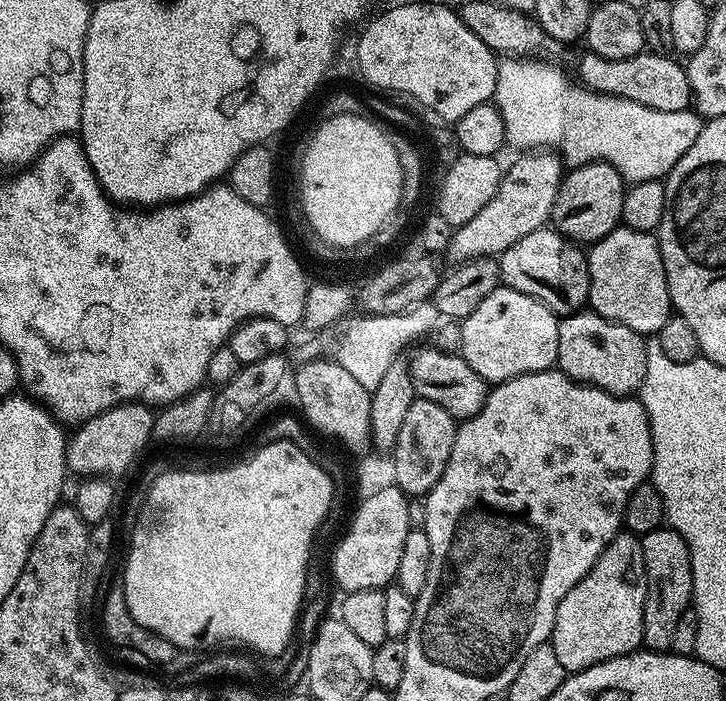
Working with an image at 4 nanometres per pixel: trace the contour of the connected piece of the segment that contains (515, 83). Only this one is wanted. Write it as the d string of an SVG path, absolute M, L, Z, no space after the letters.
M504 58L498 63L494 103L504 123L505 141L507 141L509 145L513 144L516 150L544 150L549 148L555 150L561 161L568 166L593 164L601 160L610 166L614 166L614 170L618 170L618 174L622 179L629 185L634 185L638 182L646 182L647 180L664 180L670 169L678 162L678 158L682 158L682 154L686 154L686 150L690 150L690 146L694 146L698 134L704 129L705 121L701 119L695 111L667 112L666 110L650 110L650 106L642 106L638 102L630 102L626 98L607 96L601 92L595 92L594 90L584 87L583 84L573 79L571 75L568 77L558 65L547 64L546 61L547 59L544 58Z

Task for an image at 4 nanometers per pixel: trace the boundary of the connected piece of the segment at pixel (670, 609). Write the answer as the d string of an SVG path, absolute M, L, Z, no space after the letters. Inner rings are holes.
M661 526L639 537L644 555L644 569L648 579L648 593L644 603L644 621L642 634L643 647L649 652L666 652L673 647L676 631L680 628L680 619L684 611L689 611L692 603L692 563L686 538L673 528Z

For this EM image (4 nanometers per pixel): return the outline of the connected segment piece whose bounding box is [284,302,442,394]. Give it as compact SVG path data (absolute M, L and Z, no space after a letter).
M425 302L415 304L402 313L394 313L389 316L362 314L362 317L351 320L347 321L349 324L342 331L338 331L340 329L333 326L307 335L304 340L300 340L296 332L291 333L284 352L289 365L296 368L314 359L334 359L371 394L382 382L383 375L401 355L400 351L408 344L415 345L417 343L415 340L419 336L431 333L441 323L442 317L435 304Z

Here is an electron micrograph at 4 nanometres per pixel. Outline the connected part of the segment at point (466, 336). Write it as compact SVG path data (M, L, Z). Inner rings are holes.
M501 286L486 294L478 310L460 324L462 346L459 355L470 362L474 374L492 386L522 374L545 372L556 364L559 325L556 313L545 304L530 298L530 294L518 294L518 290Z

